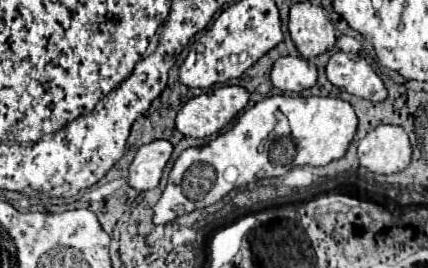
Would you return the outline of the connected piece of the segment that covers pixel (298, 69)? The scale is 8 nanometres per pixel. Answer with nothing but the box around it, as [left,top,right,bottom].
[271,56,317,92]

